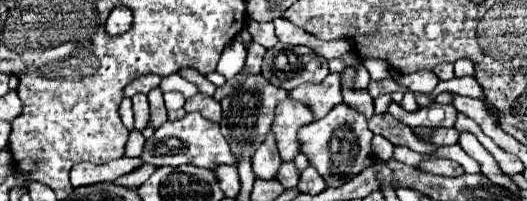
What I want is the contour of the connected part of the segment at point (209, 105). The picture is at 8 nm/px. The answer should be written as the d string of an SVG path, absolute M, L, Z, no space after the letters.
M197 93L195 97L187 99L185 111L199 111L205 119L219 123L221 121L221 105L213 97L207 97L203 93Z

